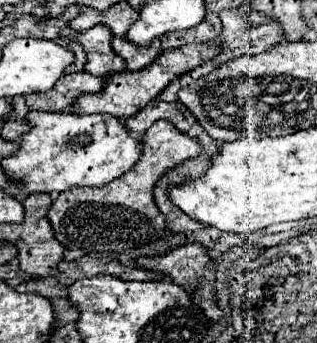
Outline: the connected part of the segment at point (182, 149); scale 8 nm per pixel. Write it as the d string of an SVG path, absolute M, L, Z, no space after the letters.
M166 119L156 121L144 133L142 143L144 153L140 161L122 177L102 187L70 187L58 195L50 207L48 219L58 241L66 249L80 249L84 255L94 257L98 253L120 253L124 249L144 247L164 235L166 221L162 213L158 213L154 201L156 181L172 167L178 167L188 159L196 159L202 153L202 145L196 137L178 131Z

